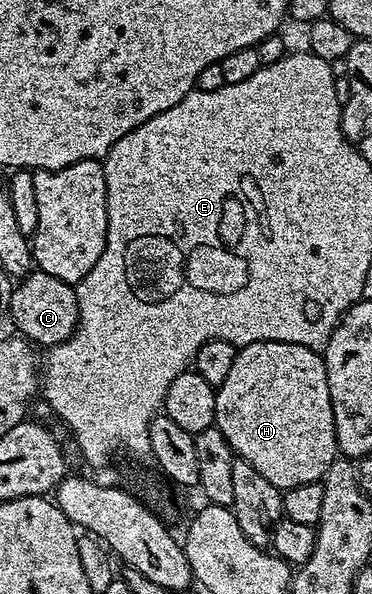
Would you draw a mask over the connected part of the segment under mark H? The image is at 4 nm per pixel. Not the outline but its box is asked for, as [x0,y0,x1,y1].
[214,342,336,490]

